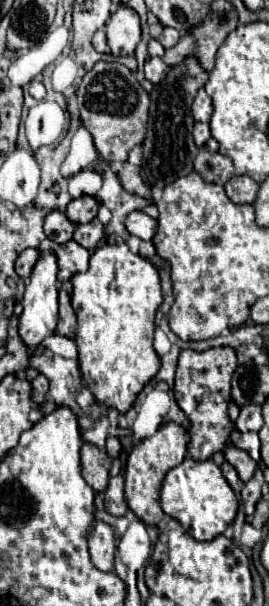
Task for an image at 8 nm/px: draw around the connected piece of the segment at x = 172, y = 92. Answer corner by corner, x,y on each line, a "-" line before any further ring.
196,58
184,60
180,66
170,68
166,78
154,86
150,94
150,120
148,120
148,132
146,140
142,144
142,166
140,176
146,186
164,188
166,184
174,182
176,178
192,172
192,162
196,158
196,144
192,140
192,100
194,94
206,84
208,74
198,66

